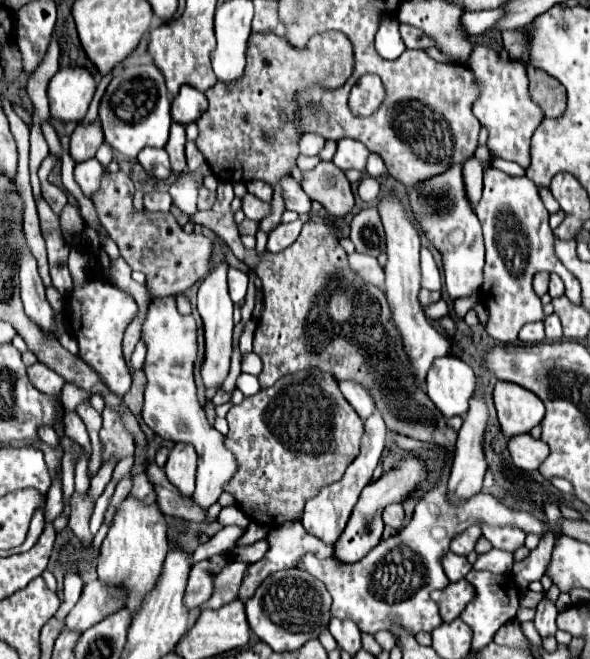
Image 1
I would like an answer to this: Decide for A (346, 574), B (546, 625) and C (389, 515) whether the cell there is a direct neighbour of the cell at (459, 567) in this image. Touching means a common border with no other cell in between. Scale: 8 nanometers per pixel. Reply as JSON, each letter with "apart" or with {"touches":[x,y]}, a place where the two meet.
{"A":{"touches":[443,569]},"B":"apart","C":"apart"}

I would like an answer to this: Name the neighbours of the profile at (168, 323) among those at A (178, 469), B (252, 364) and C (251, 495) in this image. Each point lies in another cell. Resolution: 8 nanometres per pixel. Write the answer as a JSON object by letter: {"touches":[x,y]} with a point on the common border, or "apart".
{"A":{"touches":[196,462]},"B":"apart","C":{"touches":[234,459]}}

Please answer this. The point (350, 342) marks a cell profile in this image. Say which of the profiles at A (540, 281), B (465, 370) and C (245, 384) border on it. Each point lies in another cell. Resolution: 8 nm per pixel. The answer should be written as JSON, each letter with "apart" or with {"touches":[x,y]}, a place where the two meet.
{"A":"apart","B":{"touches":[433,403]},"C":{"touches":[258,382]}}

